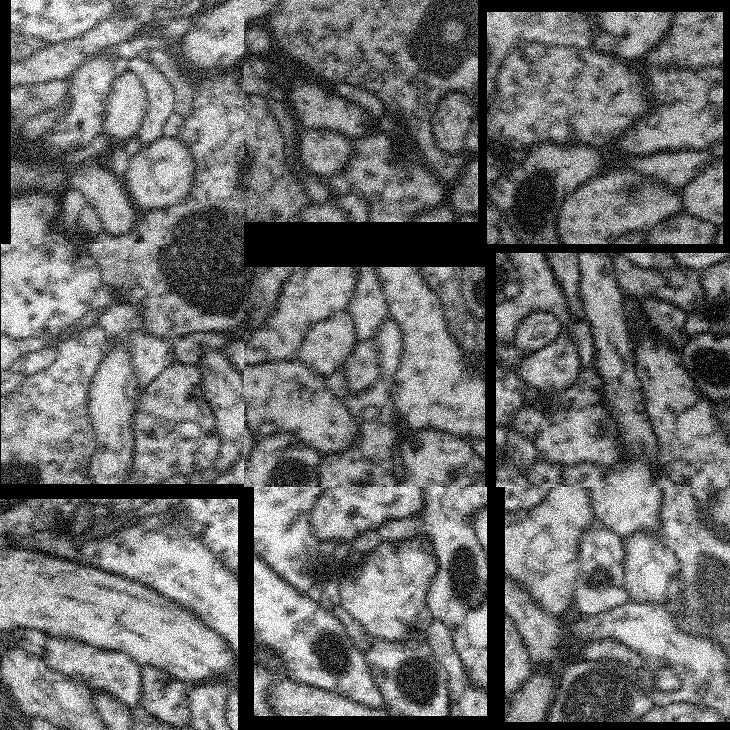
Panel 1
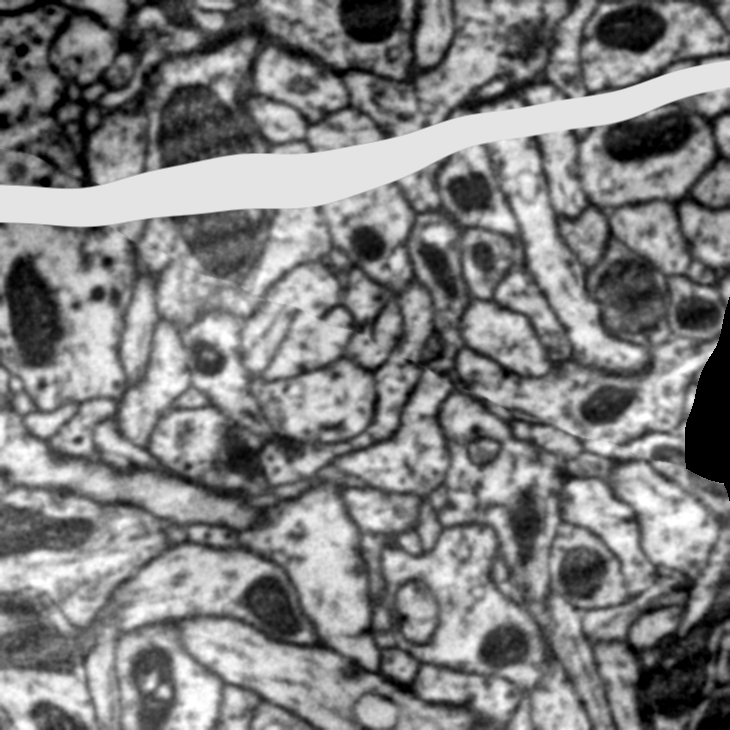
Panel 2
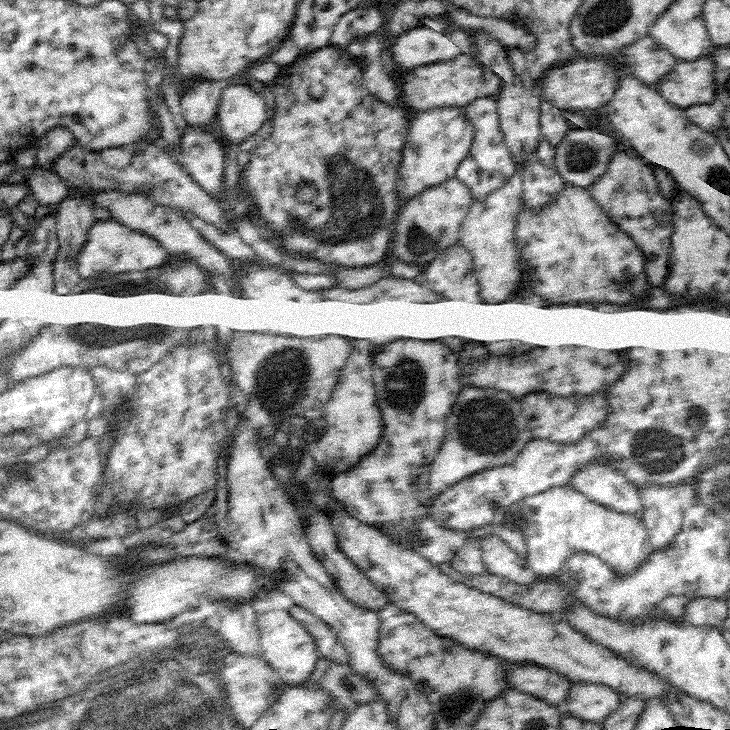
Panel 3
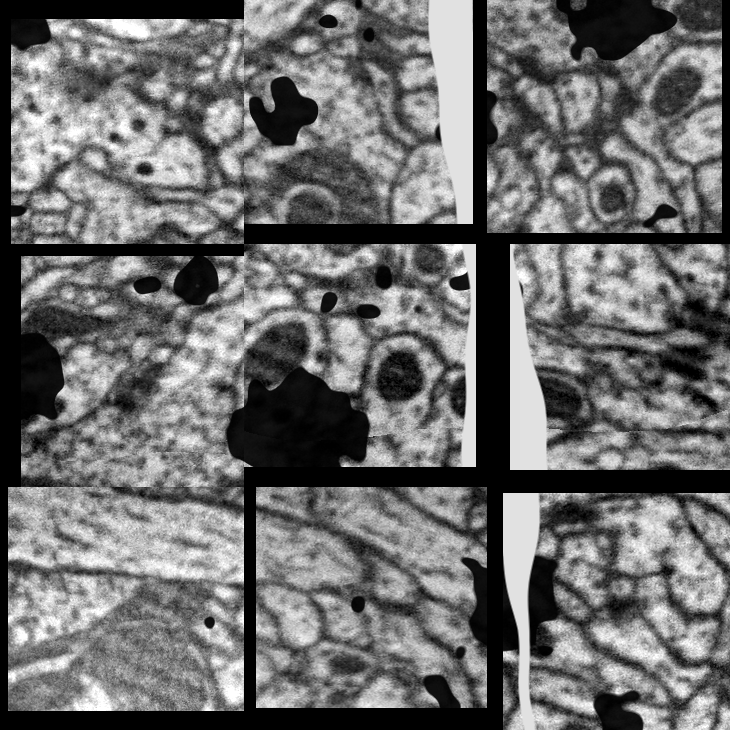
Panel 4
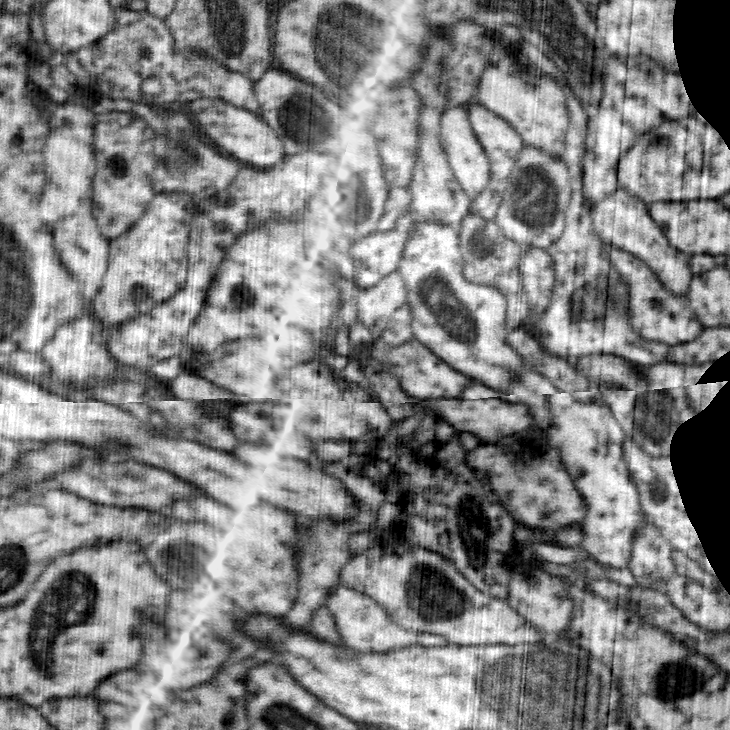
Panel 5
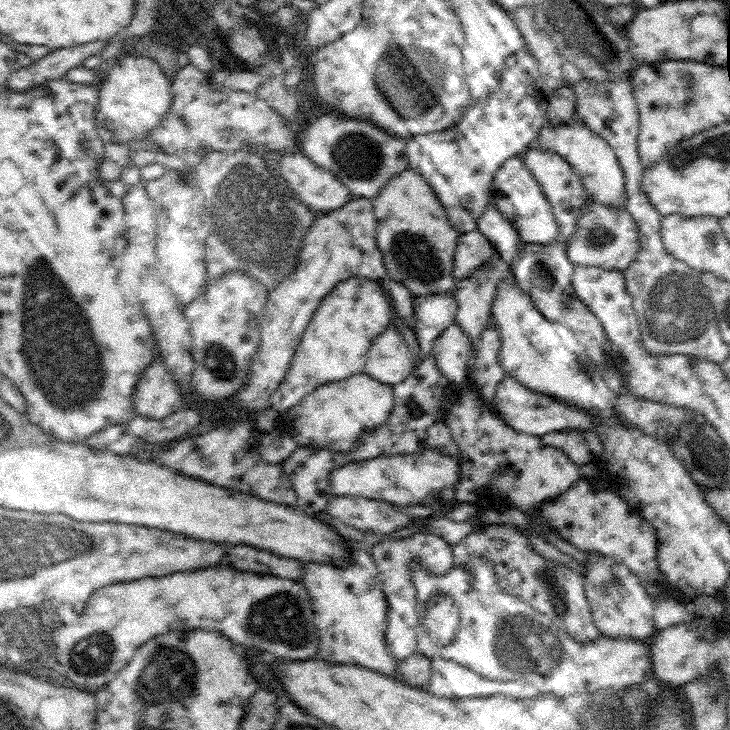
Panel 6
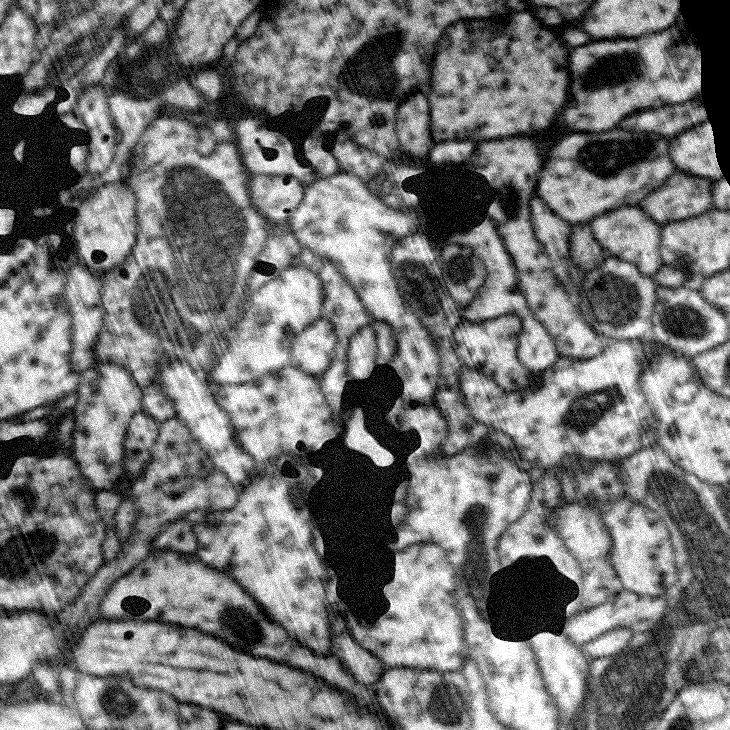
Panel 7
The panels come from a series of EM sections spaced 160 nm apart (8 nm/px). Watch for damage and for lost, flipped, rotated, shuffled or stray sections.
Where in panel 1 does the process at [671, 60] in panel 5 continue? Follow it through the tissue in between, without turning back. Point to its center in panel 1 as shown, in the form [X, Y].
[704, 33]

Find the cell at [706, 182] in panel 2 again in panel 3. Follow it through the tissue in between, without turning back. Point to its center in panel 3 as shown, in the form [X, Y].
[690, 83]

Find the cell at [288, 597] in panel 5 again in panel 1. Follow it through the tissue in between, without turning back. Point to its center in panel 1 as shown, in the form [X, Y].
[266, 495]

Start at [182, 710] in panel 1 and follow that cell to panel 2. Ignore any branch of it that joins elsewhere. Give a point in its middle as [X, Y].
[238, 705]

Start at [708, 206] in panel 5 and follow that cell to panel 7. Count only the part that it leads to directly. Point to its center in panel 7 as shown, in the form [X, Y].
[708, 239]

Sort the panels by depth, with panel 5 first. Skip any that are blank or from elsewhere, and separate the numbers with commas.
5, 6, 2, 7, 1, 4, 3

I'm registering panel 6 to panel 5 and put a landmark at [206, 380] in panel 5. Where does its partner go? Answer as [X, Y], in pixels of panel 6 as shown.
[300, 432]

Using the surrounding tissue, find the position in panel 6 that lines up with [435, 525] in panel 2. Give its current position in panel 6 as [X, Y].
[456, 535]

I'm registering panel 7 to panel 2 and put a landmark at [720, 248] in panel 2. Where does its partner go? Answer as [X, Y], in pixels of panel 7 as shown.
[698, 251]

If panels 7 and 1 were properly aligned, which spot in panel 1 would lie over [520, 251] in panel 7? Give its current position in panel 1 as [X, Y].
[557, 268]

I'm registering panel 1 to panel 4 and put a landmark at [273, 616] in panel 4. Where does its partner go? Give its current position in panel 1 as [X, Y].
[105, 676]

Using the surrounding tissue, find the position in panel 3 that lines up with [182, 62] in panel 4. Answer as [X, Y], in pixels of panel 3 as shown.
[143, 23]

